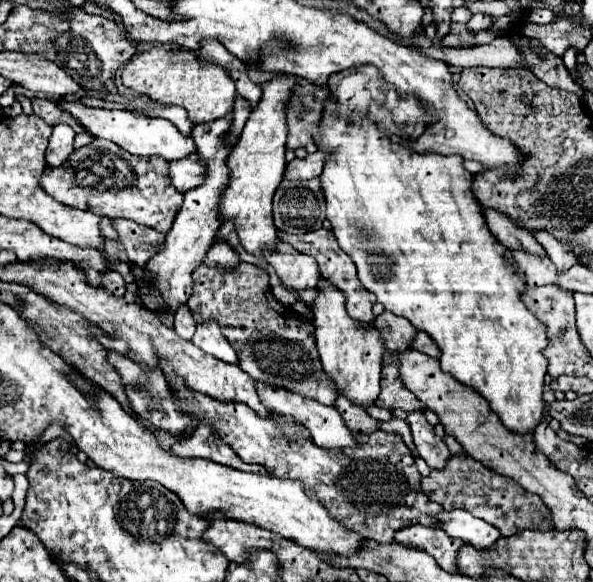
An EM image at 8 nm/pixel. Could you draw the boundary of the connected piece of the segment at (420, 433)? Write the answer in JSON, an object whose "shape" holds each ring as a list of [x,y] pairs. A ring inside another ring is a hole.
{"shape":[[[410,412],[406,422],[412,430],[414,444],[416,444],[416,450],[420,454],[420,458],[426,460],[426,464],[432,470],[444,470],[444,466],[448,464],[448,458],[450,458],[450,450],[434,434],[434,428],[426,422],[424,414],[422,412]]]}

